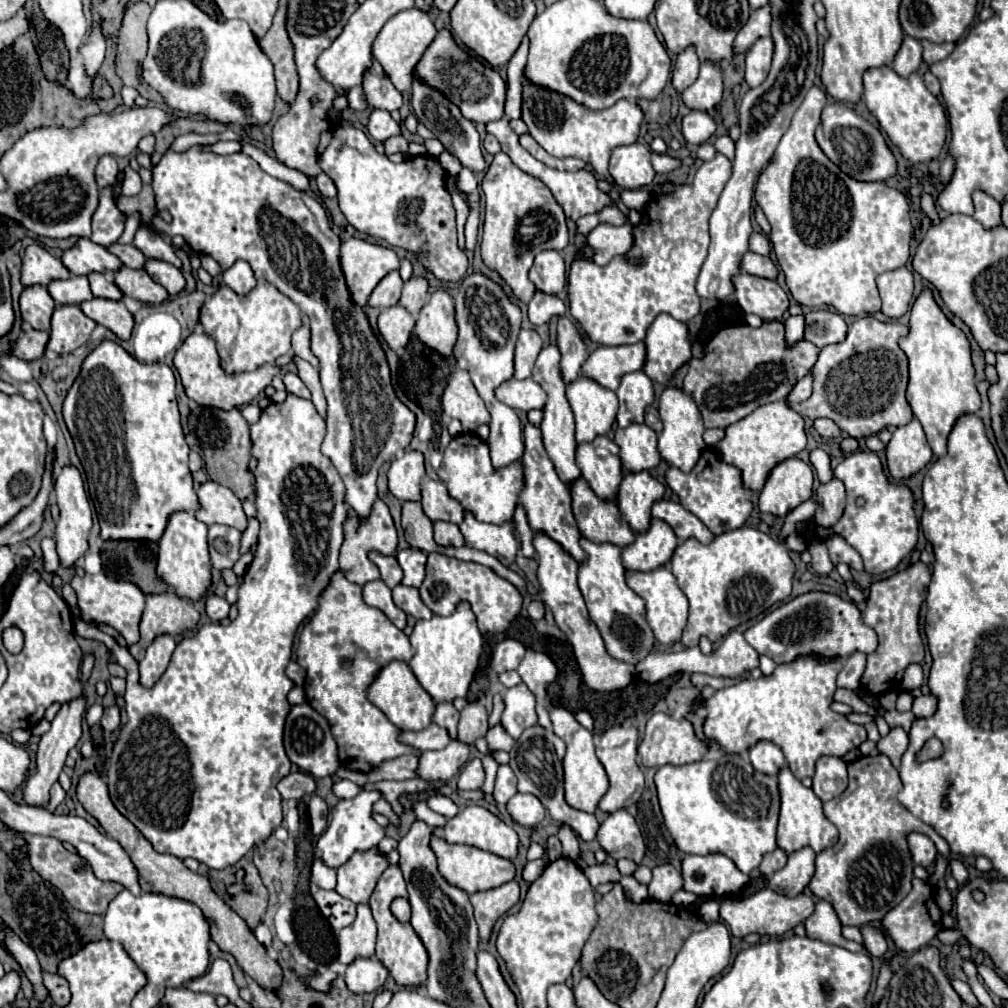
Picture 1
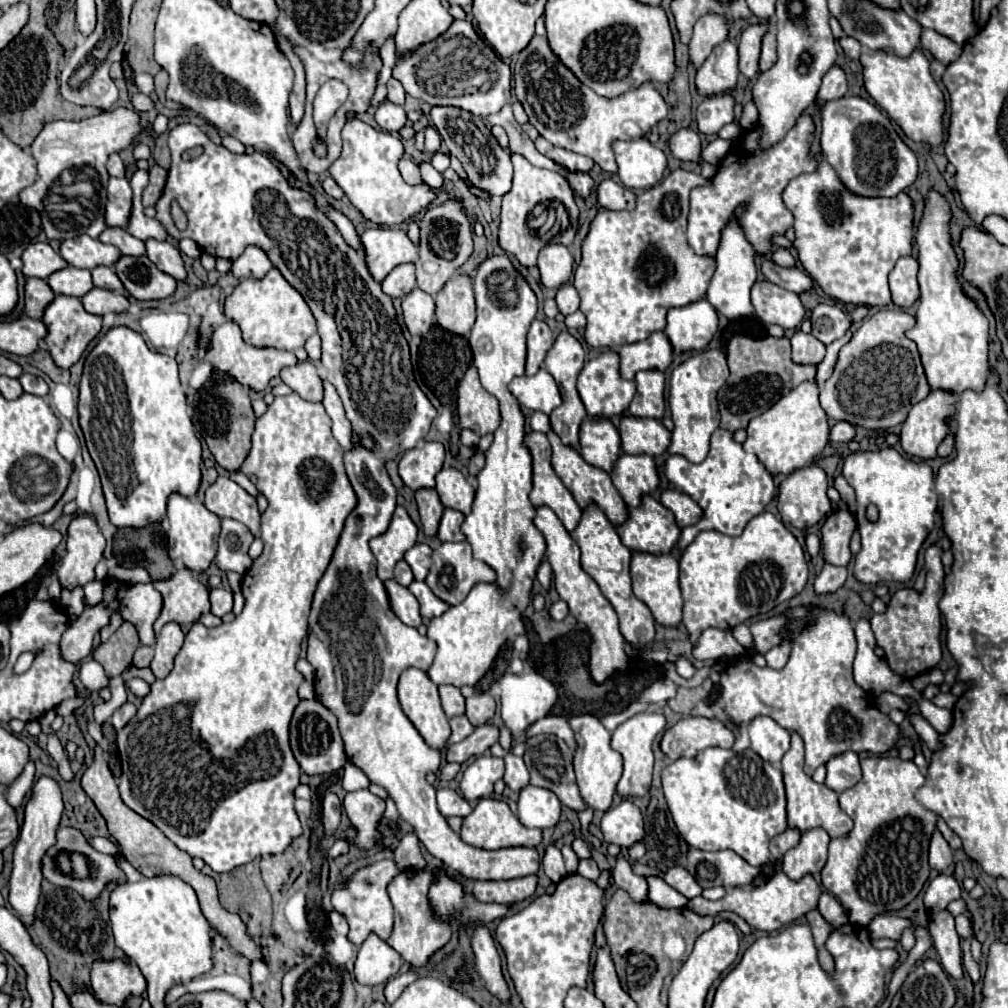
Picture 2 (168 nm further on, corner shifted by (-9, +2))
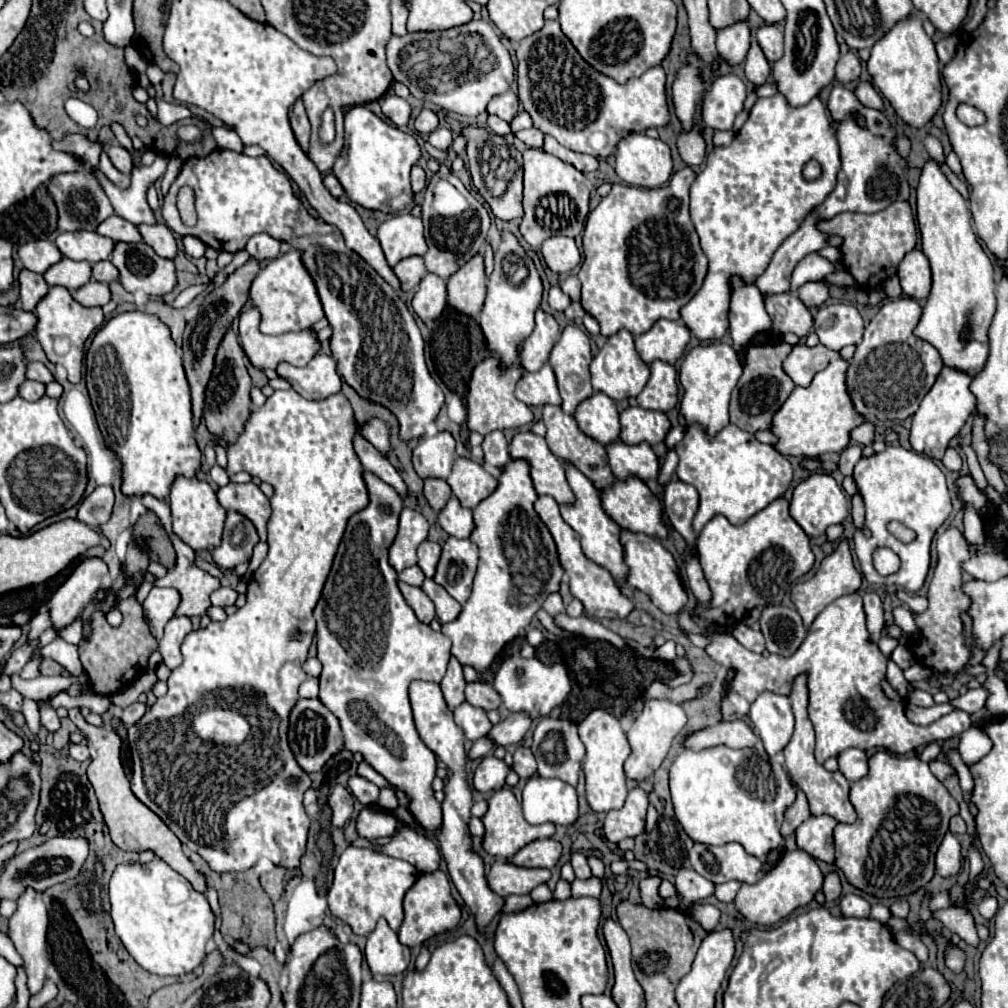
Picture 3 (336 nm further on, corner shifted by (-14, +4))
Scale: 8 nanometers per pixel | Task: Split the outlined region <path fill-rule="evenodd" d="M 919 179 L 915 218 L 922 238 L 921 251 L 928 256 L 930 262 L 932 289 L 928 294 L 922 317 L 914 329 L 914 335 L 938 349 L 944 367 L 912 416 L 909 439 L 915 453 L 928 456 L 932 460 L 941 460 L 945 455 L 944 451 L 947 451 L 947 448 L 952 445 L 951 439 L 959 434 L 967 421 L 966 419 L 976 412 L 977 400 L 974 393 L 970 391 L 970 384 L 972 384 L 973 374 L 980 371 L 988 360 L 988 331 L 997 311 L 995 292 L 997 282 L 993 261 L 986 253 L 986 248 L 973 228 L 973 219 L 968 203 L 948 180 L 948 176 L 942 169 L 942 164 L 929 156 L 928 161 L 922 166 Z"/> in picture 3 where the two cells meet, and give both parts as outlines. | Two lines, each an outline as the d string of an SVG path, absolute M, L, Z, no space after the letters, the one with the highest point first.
M929 156L928 161L922 166L919 179L915 218L922 238L921 251L928 256L930 262L932 289L928 294L922 317L914 329L914 335L936 347L947 367L976 374L988 360L988 331L997 311L995 292L997 282L994 264L986 253L983 243L979 240L975 228L973 228L973 219L967 201L960 195L957 188L952 186L942 169L942 164Z
M946 365L942 367L934 385L926 393L918 410L912 416L909 439L915 453L928 456L932 460L943 459L944 451L952 445L951 439L959 434L966 419L976 412L977 400L974 393L970 391L972 380L971 373Z

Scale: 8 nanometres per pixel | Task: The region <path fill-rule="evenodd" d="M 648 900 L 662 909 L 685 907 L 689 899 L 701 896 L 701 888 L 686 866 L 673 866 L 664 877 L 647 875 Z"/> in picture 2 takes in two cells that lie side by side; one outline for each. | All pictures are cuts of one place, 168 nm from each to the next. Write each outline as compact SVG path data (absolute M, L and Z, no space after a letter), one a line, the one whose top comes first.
M673 866L664 872L663 881L673 887L678 893L684 895L687 900L701 896L704 888L701 888L686 866Z
M647 875L646 883L648 884L648 900L658 905L662 909L674 909L685 907L688 900L684 895L678 893L673 887L667 885L663 878Z

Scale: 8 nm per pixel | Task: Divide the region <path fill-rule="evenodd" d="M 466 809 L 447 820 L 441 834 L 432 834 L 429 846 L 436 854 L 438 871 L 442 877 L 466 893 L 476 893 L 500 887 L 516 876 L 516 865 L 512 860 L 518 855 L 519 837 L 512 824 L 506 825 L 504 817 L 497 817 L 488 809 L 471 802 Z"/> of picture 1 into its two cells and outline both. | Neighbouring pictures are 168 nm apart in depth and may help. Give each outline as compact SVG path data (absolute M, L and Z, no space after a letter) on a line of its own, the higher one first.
M471 802L473 805L468 805L466 809L462 807L459 813L452 819L447 820L441 835L444 840L450 844L470 845L471 847L478 847L484 851L494 853L499 857L514 860L518 855L519 837L518 833L513 829L512 824L506 825L504 817L497 817L494 813L490 813L488 809L480 807L476 802Z
M438 833L432 834L429 846L436 854L438 871L442 877L448 883L451 883L454 887L459 887L466 893L471 894L477 891L494 889L494 887L500 887L500 885L515 879L516 865L512 863L512 860L505 859L505 857L499 857L494 853L470 845L450 844Z

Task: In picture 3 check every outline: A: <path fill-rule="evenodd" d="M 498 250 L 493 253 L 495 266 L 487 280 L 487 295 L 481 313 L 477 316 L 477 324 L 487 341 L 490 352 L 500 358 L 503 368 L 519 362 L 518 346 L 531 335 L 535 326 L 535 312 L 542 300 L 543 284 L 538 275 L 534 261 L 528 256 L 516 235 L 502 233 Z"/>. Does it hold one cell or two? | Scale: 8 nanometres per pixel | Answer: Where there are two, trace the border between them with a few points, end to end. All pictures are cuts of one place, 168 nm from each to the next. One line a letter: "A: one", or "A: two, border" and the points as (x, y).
A: one

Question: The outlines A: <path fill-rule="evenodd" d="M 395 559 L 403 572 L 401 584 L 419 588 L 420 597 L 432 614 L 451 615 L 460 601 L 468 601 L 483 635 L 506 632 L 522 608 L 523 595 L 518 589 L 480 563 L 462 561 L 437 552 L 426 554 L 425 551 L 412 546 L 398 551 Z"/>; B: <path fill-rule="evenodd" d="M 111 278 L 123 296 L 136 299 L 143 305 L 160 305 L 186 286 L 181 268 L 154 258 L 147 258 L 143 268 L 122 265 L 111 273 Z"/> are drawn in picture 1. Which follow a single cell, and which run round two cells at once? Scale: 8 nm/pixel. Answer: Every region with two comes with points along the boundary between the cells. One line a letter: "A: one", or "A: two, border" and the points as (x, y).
A: two, border (427, 554), (424, 565), (424, 577), (419, 588)
B: two, border (143, 268), (156, 281), (169, 295)

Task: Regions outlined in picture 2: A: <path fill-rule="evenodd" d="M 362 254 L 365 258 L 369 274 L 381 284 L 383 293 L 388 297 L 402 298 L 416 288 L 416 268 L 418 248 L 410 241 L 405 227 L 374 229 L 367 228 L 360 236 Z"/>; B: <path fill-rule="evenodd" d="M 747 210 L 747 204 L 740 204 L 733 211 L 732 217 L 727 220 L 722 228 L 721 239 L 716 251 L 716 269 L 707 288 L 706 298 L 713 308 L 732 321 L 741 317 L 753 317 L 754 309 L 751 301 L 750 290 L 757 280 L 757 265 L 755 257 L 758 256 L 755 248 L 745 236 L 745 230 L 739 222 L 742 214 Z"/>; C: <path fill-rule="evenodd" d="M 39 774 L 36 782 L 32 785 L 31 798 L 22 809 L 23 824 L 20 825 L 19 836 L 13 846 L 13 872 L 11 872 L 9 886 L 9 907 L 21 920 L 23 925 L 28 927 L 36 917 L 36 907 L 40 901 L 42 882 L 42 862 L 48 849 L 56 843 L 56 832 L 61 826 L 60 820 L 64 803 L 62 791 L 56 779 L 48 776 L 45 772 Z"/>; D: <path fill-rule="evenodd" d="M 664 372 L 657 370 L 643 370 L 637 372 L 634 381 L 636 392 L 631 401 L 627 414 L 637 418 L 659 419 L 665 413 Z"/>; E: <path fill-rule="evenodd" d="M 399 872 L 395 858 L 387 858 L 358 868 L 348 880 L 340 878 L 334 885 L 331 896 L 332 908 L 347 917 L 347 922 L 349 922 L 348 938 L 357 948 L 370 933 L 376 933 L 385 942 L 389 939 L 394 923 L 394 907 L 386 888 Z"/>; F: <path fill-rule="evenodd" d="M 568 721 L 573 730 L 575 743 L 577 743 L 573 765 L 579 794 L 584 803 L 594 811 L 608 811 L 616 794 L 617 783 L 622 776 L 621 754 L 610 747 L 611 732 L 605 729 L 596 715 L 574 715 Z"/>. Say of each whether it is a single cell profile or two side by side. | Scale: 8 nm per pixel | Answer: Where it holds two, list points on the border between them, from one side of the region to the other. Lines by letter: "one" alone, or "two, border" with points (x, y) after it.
A: two, border (414, 263), (405, 262), (395, 266), (380, 283)
B: one
C: one
D: one
E: one
F: one

